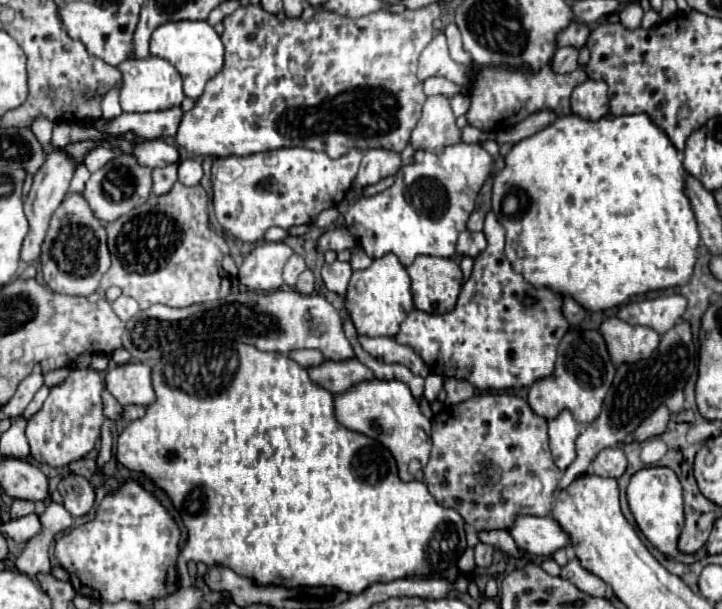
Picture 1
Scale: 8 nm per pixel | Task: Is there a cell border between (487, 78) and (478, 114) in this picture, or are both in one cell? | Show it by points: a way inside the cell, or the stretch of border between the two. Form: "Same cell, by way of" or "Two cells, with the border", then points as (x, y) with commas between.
Same cell, by way of (489, 99), (483, 114)

